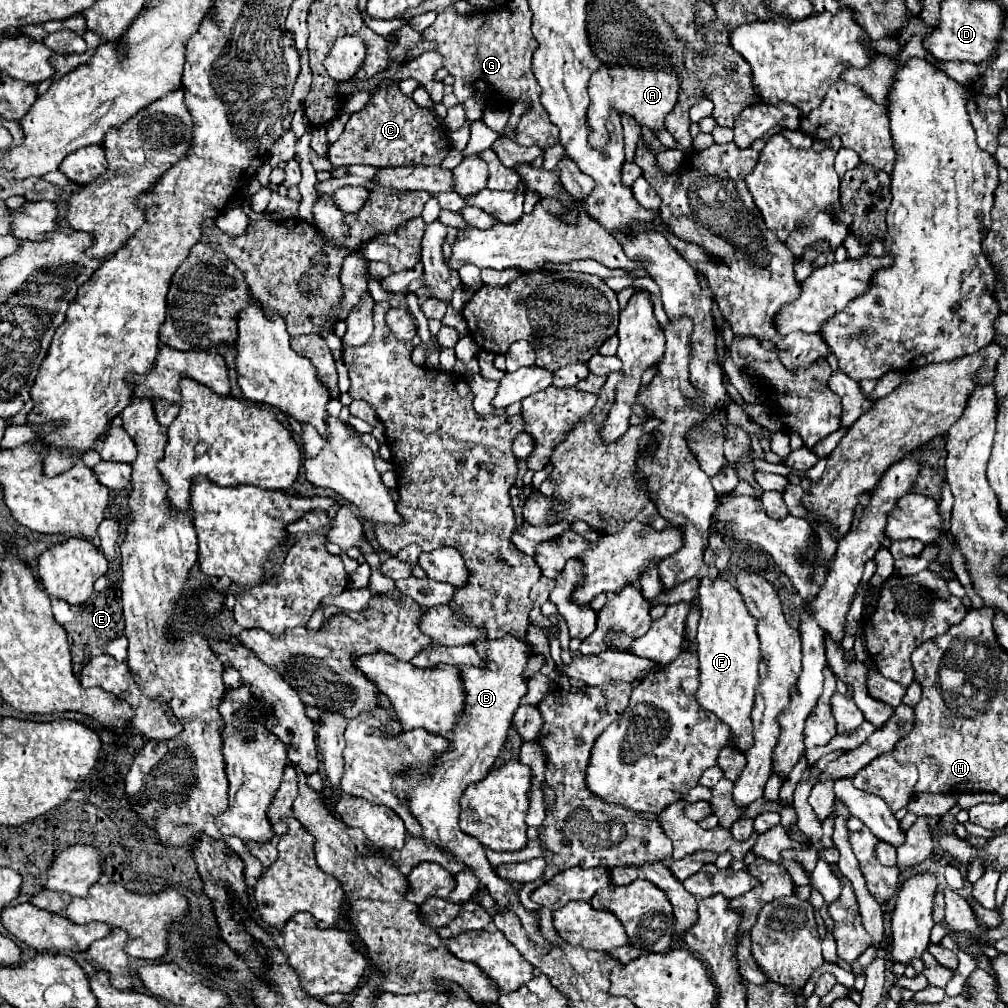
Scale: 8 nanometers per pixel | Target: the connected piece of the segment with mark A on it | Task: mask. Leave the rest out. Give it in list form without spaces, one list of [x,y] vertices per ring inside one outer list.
[[[605,64],[593,72],[589,80],[589,126],[591,126],[591,144],[601,148],[607,144],[609,136],[605,130],[605,120],[609,116],[609,106],[615,108],[619,114],[633,116],[641,126],[649,126],[651,130],[663,128],[663,118],[673,110],[679,94],[679,80],[673,68],[605,68]]]

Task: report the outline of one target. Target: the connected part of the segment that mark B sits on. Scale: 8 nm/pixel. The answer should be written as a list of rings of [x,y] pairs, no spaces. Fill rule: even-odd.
[[[501,636],[497,640],[477,640],[477,644],[473,646],[477,648],[477,654],[485,660],[485,666],[459,668],[461,682],[465,684],[465,716],[461,718],[461,724],[457,724],[457,732],[449,736],[449,748],[443,754],[437,754],[437,762],[433,768],[429,768],[429,772],[409,768],[407,772],[393,776],[393,790],[397,792],[397,798],[407,804],[411,816],[419,820],[423,828],[423,838],[433,842],[443,852],[451,854],[465,868],[469,868],[479,878],[479,886],[495,898],[497,906],[517,914],[525,932],[533,934],[539,928],[537,912],[525,910],[521,906],[519,896],[511,888],[511,884],[501,880],[491,868],[489,860],[485,858],[483,846],[459,830],[459,798],[467,784],[479,782],[493,766],[507,738],[513,714],[519,708],[519,700],[527,692],[527,680],[521,678],[521,672],[531,658],[531,646],[513,636]]]

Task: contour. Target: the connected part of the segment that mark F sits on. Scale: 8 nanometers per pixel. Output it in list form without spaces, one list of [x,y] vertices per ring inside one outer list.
[[[721,578],[715,580],[713,584],[709,580],[699,580],[699,602],[701,602],[701,620],[697,628],[697,658],[699,658],[701,682],[695,692],[695,698],[701,704],[701,708],[711,710],[721,722],[725,722],[731,728],[731,740],[735,742],[735,748],[739,752],[747,752],[749,744],[753,744],[751,710],[753,710],[755,690],[759,684],[759,660],[761,660],[759,640],[755,632],[757,620],[747,612],[741,592]]]

